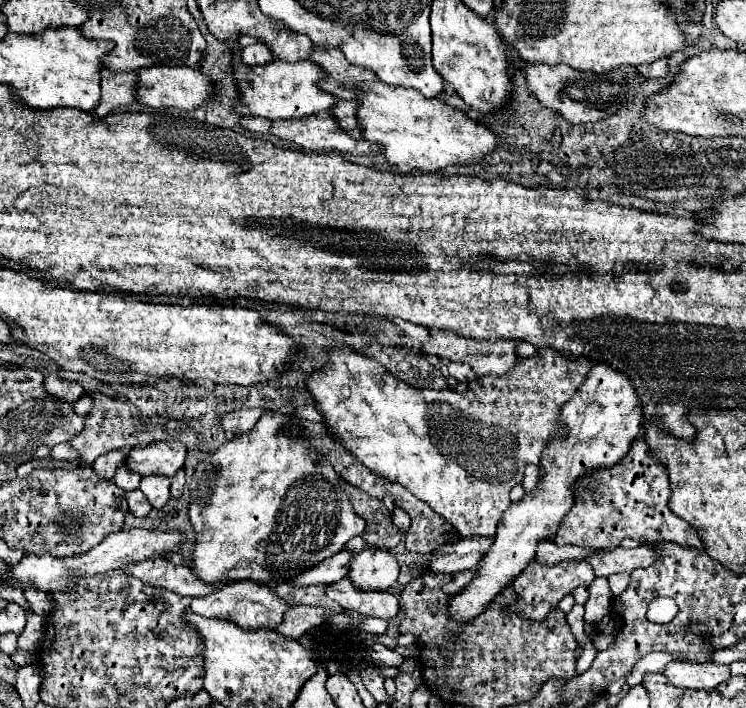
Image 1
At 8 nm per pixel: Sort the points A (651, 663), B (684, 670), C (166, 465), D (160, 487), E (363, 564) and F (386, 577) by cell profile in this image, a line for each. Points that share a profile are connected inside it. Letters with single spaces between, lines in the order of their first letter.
A
B
C
D
E F

